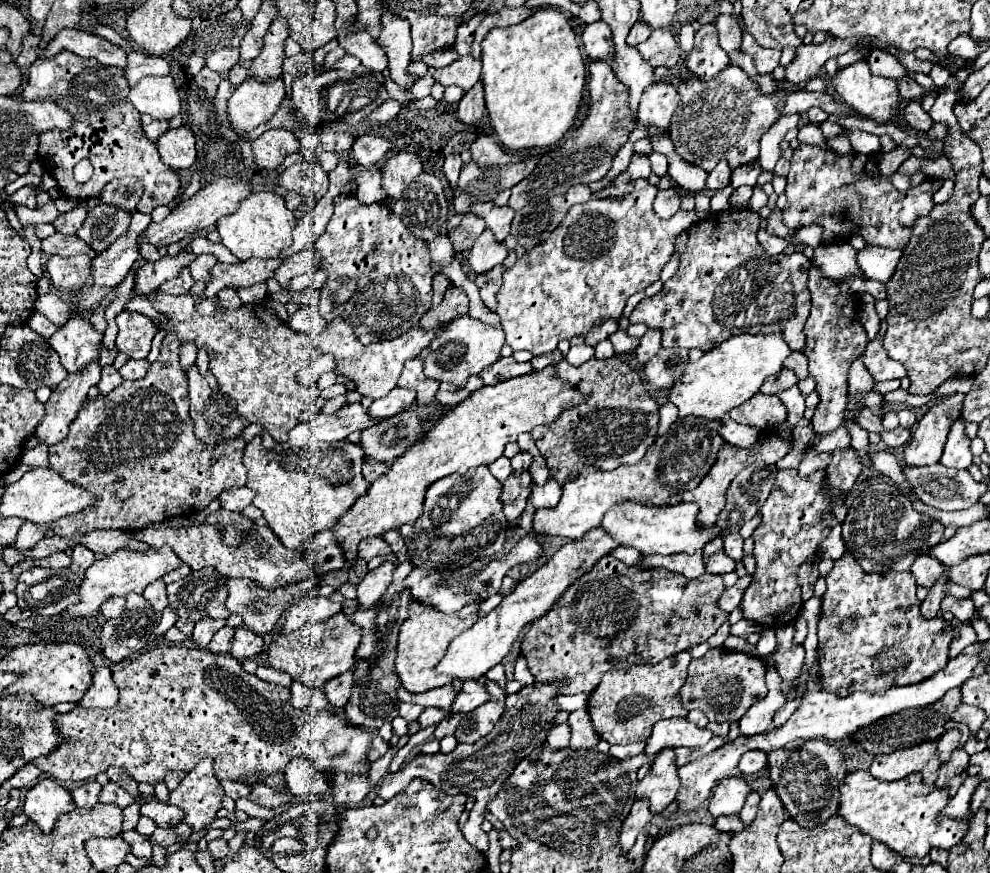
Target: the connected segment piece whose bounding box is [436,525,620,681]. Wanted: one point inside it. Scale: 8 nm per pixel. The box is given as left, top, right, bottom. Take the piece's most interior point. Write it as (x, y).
(489, 640)

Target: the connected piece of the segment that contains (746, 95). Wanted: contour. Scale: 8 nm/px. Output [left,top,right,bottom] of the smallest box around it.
[668,65,860,171]

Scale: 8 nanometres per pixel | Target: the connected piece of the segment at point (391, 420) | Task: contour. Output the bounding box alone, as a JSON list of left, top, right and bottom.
[360,409,420,463]

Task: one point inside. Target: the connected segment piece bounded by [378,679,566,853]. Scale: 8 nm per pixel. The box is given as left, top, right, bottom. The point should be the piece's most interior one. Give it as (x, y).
(478, 770)

